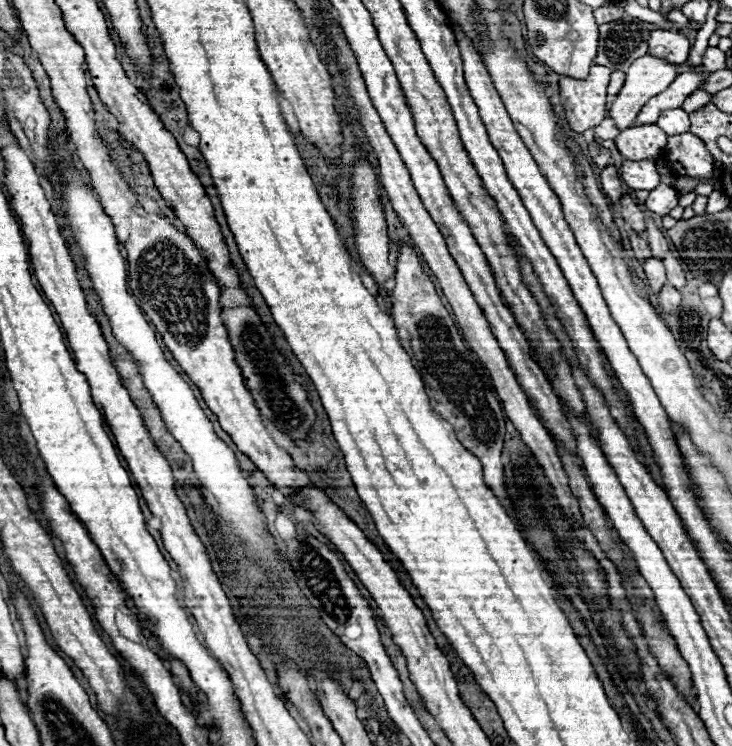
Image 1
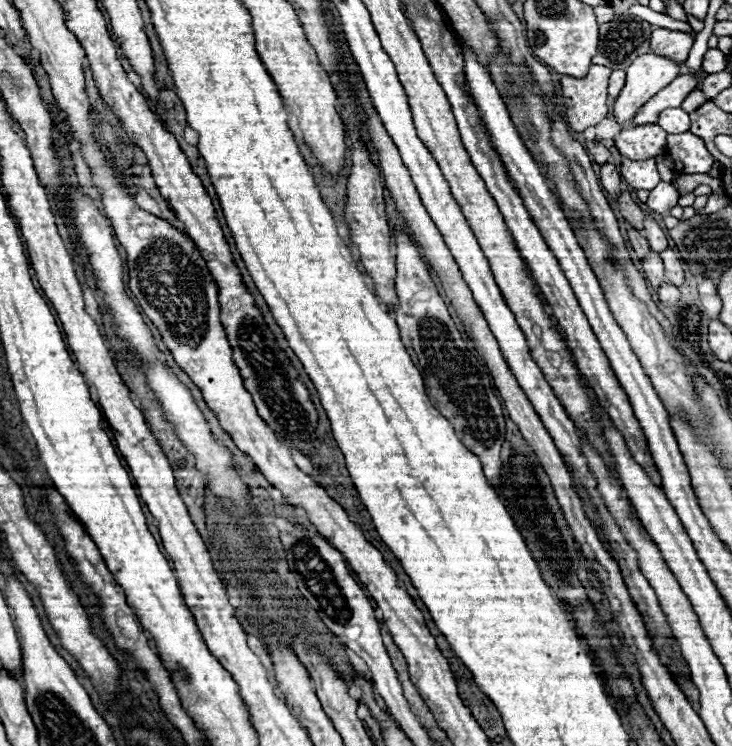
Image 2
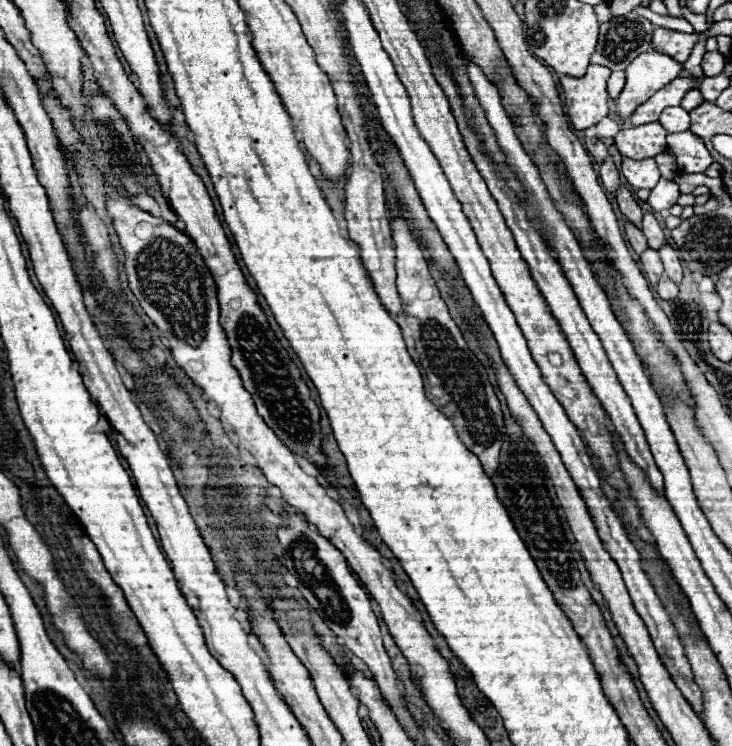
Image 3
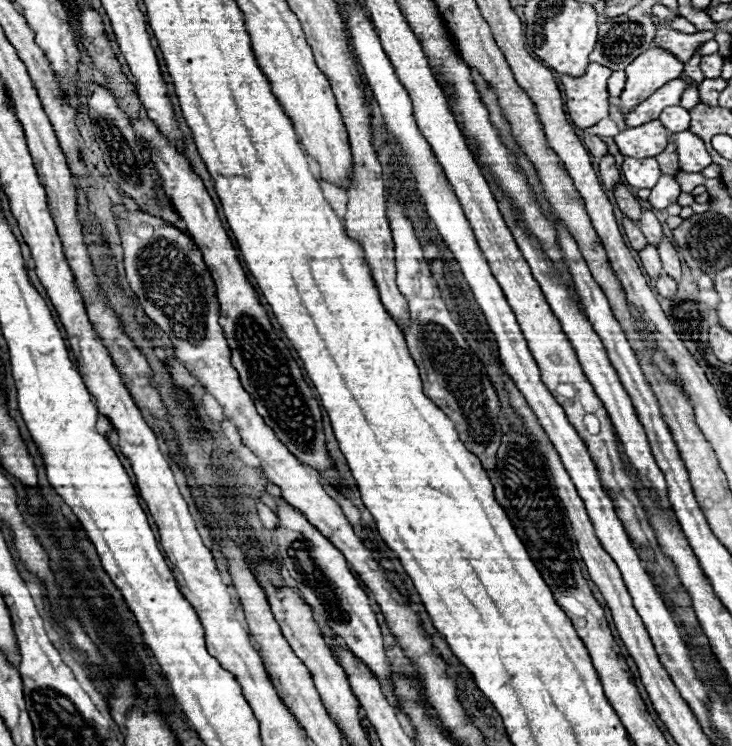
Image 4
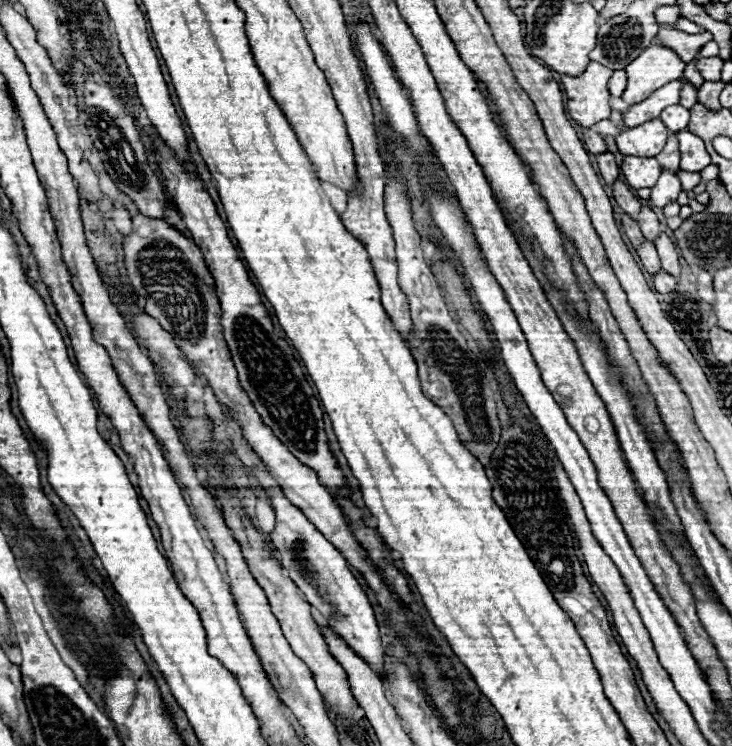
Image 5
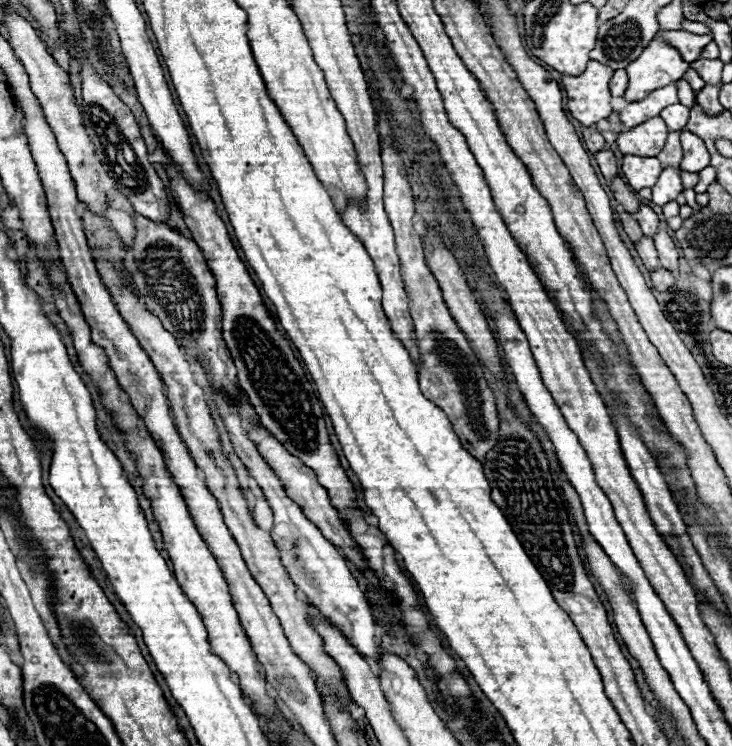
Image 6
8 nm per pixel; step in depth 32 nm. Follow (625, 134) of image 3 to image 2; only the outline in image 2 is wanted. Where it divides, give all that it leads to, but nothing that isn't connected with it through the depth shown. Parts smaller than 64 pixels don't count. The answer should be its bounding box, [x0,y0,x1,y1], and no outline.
[614,124,666,160]

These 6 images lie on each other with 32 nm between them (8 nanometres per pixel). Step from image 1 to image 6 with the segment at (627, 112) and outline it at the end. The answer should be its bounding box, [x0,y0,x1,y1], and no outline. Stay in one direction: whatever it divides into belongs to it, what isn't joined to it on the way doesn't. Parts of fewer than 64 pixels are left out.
[624,40,688,100]

